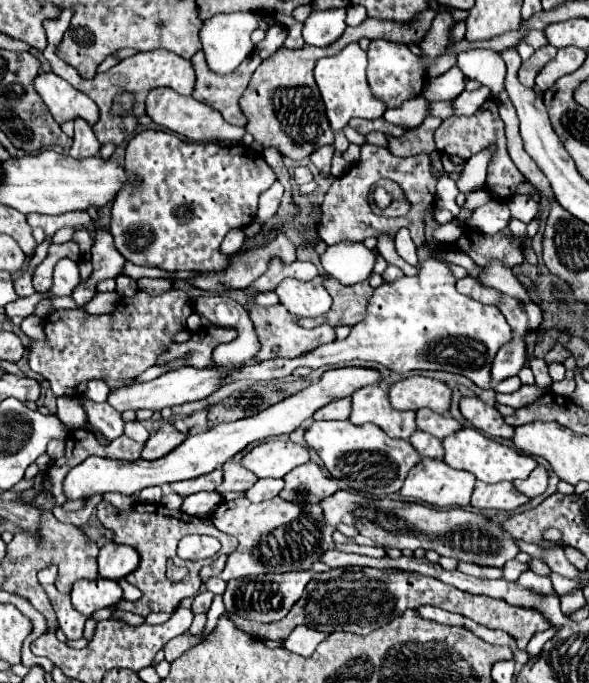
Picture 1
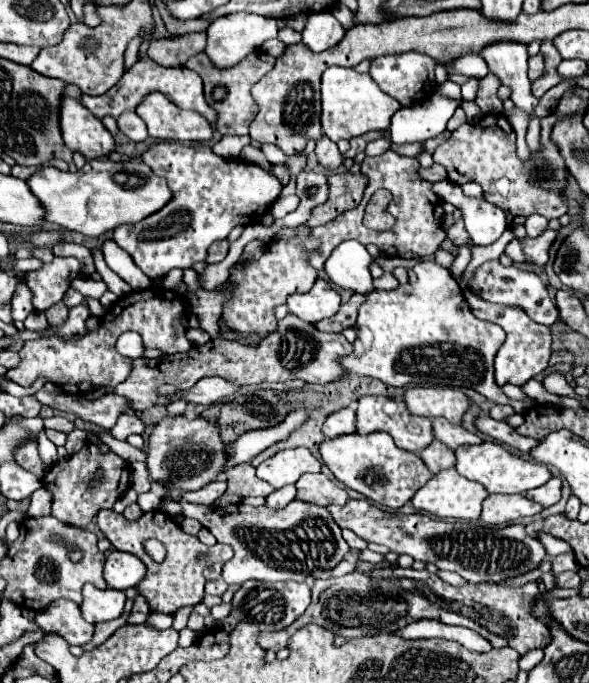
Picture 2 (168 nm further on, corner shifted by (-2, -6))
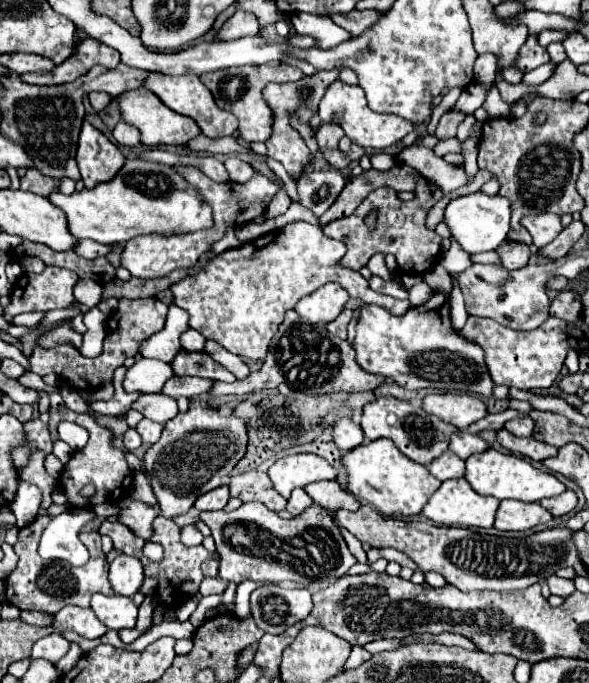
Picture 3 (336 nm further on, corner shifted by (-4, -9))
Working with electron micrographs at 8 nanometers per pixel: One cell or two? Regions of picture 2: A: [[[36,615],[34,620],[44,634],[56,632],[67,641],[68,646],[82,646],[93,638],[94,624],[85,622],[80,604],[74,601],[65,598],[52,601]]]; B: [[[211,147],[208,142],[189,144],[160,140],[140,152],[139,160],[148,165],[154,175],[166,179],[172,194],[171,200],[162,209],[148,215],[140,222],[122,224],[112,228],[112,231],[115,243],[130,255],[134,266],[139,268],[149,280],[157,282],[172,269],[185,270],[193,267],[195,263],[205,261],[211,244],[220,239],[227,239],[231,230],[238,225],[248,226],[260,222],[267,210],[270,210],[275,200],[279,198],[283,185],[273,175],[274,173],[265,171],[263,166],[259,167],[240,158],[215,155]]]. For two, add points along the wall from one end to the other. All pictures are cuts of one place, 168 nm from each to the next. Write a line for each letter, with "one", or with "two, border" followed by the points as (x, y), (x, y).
A: one
B: one

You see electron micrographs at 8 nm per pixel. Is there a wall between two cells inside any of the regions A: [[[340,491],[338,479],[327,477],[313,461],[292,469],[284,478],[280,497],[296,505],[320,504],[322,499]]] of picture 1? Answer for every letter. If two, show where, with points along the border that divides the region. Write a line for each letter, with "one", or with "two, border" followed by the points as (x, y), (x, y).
A: one

